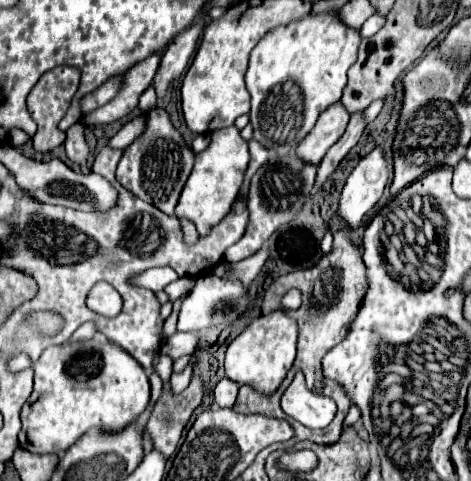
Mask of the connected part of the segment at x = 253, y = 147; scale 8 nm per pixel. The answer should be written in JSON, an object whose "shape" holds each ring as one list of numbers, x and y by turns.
{"shape":[[250,140,250,172,254,174,266,160,268,160,268,150,262,146,262,144,256,144,256,140]]}

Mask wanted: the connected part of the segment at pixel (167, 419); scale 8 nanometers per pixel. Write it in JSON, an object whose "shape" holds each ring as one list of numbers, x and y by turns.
{"shape":[[196,376,192,378,190,386,178,396,170,394,170,386,164,384,164,392,156,402,152,416,146,424,154,448,160,450,164,456,170,456,176,450,182,430,188,424,192,412,200,406,202,396,204,396,204,386,202,380]]}

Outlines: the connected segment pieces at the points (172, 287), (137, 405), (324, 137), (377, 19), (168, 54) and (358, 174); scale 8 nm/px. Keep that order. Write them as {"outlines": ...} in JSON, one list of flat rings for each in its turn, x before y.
{"outlines":[[[178,278,178,280,174,280,172,284,168,284,164,290,166,290,166,294,170,296,170,300,174,302,176,298,180,298,180,296,186,296,190,290,192,290,192,286,194,286,194,278]],[[92,338,92,340,82,340,82,342,72,342,72,344,50,346,50,348,46,348,42,352,40,360,32,368,36,372,36,376,34,376,34,392,28,398,28,402,24,404,24,408,22,408,22,430,20,430,18,440,20,440,22,448,26,448,28,452,34,452,34,454,64,454,66,448,70,448,88,428,94,428,94,426,106,428,106,430,112,430,112,432,114,430,122,430,124,426,128,426,130,422,134,422,144,412,144,408,148,406,148,400,150,400,150,382,148,382,148,376,146,376,144,368,128,352,124,352,120,346,112,344,110,340,94,340]],[[340,102,332,104,332,108,328,108,320,114,316,128,312,128,312,132,300,142,296,154,302,160,306,160,308,164,318,166,322,156,328,152,328,148,334,142,338,142,338,138,344,134,348,118,350,118,350,114]],[[374,14,374,16,370,16,364,24,362,24,362,28,360,28,360,32,362,32,362,38,368,38,368,36,372,36,372,34,376,34,382,26,384,26,384,16,378,16,378,14]],[[198,22,198,24,190,26,188,30,180,32,168,44,168,48,166,48,166,52,162,56,160,68,156,72,156,78,154,78,154,88,156,88,156,92,158,92,160,98,166,94,170,82,184,72,184,68,186,68,186,64,188,64,194,48,196,48,196,40,198,40,200,34,202,34,202,24]],[[374,148,348,176,336,214,348,230,356,230,368,210,380,200,386,182,392,178,392,160]]]}

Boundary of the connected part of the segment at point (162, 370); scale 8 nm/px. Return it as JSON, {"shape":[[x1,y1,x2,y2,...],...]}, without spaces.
{"shape":[[160,356,158,362,154,364,154,372,162,378,162,382,168,382,172,374,172,360,168,356]]}

